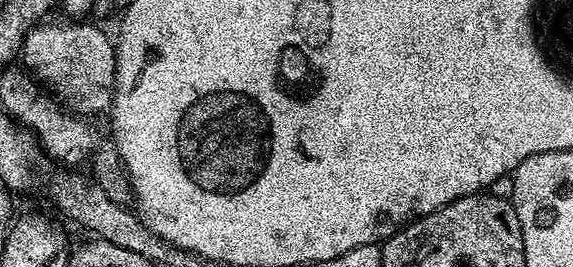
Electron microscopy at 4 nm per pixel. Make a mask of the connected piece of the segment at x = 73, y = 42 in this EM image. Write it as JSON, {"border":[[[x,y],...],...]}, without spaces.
{"border":[[[86,23],[48,24],[39,24],[27,34],[21,64],[67,109],[79,115],[105,114],[114,104],[116,84],[116,45],[111,34],[109,37],[94,25],[82,25]]]}

